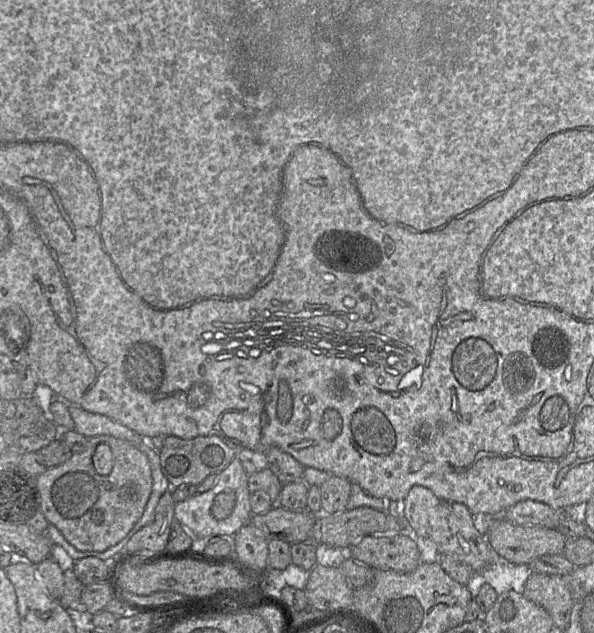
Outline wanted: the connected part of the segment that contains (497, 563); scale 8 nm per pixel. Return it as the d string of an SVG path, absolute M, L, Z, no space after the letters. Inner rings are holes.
M500 556L480 572L472 571L470 568L470 579L466 586L473 599L484 583L489 584L498 596L508 591L523 594L531 573L529 565L514 564Z

